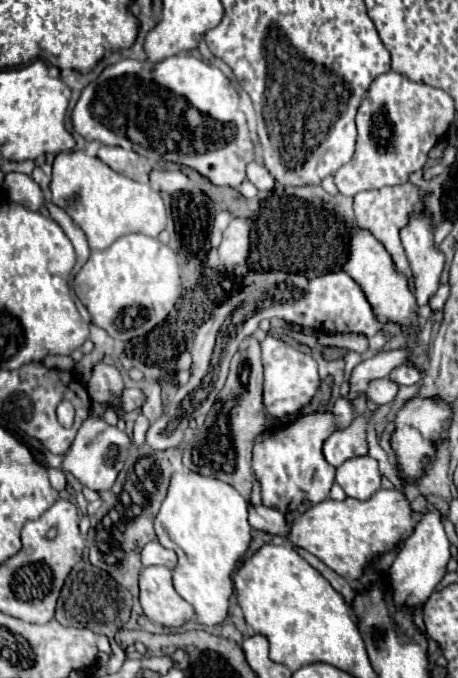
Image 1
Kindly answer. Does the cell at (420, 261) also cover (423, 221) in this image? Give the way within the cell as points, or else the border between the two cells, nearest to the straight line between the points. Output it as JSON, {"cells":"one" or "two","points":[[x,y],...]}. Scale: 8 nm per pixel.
{"cells":"one","points":[[423,241]]}

